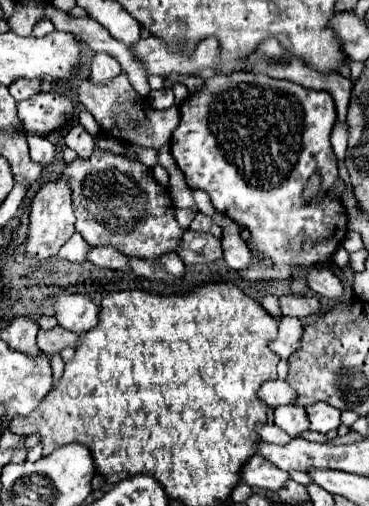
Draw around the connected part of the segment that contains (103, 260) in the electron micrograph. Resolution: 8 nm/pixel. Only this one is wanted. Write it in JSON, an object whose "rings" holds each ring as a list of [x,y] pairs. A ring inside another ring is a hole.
{"rings":[[[91,248],[89,252],[89,262],[99,266],[99,268],[109,268],[109,270],[119,270],[119,272],[131,272],[127,256],[121,252],[115,252],[113,248]]]}

